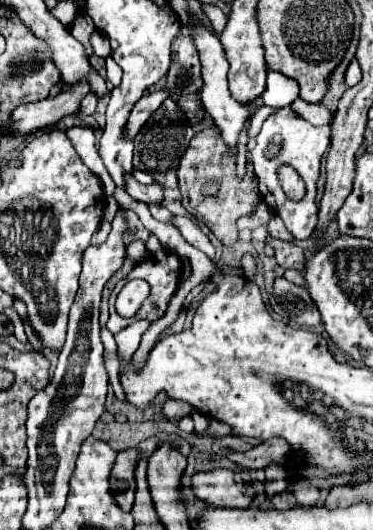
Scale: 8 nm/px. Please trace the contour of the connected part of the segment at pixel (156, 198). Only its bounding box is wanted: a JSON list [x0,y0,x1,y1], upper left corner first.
[124,175,162,203]

